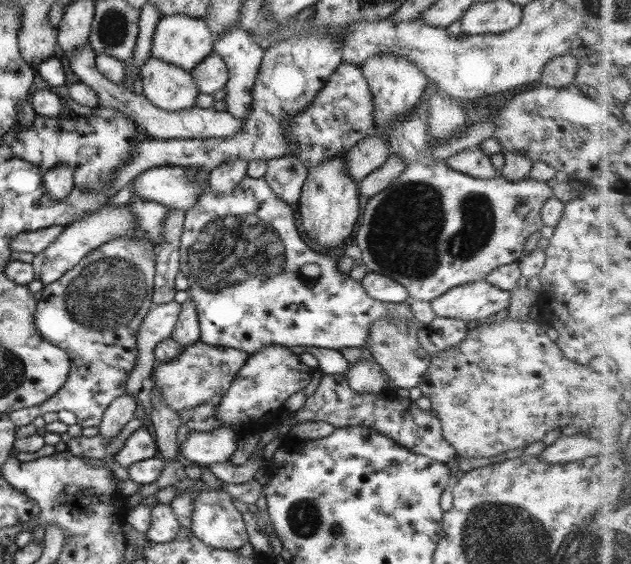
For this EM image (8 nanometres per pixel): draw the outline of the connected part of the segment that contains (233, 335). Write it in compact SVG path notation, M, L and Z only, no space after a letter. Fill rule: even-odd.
M247 176L236 185L236 188L230 194L212 194L209 191L202 192L190 208L185 210L182 233L180 234L179 244L179 272L184 275L188 283L190 294L189 299L194 303L194 312L199 322L198 340L202 344L214 347L230 347L244 351L248 356L253 352L260 350L267 344L277 344L289 349L300 350L304 346L314 346L314 348L330 348L330 350L339 351L340 348L362 348L368 334L369 326L373 320L380 317L393 319L404 319L411 323L416 323L410 307L404 303L386 303L378 302L370 298L362 288L359 281L353 281L348 277L348 273L337 270L336 256L322 255L316 253L304 244L299 237L299 233L294 226L294 214L290 206L282 202L271 190L263 178L248 178ZM306 264L316 264L318 266L318 276L307 278L300 273L298 268Z

